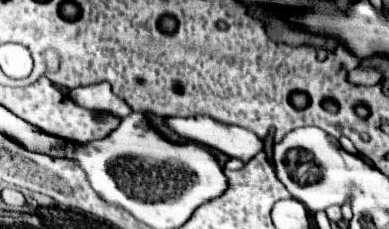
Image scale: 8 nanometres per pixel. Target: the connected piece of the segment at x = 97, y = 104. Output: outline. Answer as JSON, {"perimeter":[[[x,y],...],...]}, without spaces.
{"perimeter":[[[107,82],[73,88],[73,90],[69,90],[69,96],[79,106],[85,106],[85,108],[97,110],[97,112],[111,112],[119,118],[129,116],[133,112],[125,100],[121,100],[119,96],[115,96],[111,92],[111,86]]]}

